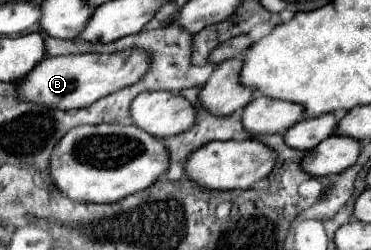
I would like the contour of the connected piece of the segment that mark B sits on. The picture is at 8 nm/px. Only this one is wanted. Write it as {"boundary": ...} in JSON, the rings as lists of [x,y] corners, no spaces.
{"boundary":[[[128,50],[118,54],[70,54],[44,58],[34,66],[30,74],[18,80],[18,98],[56,110],[78,110],[94,104],[96,100],[136,84],[148,70],[148,56],[140,50]]]}

